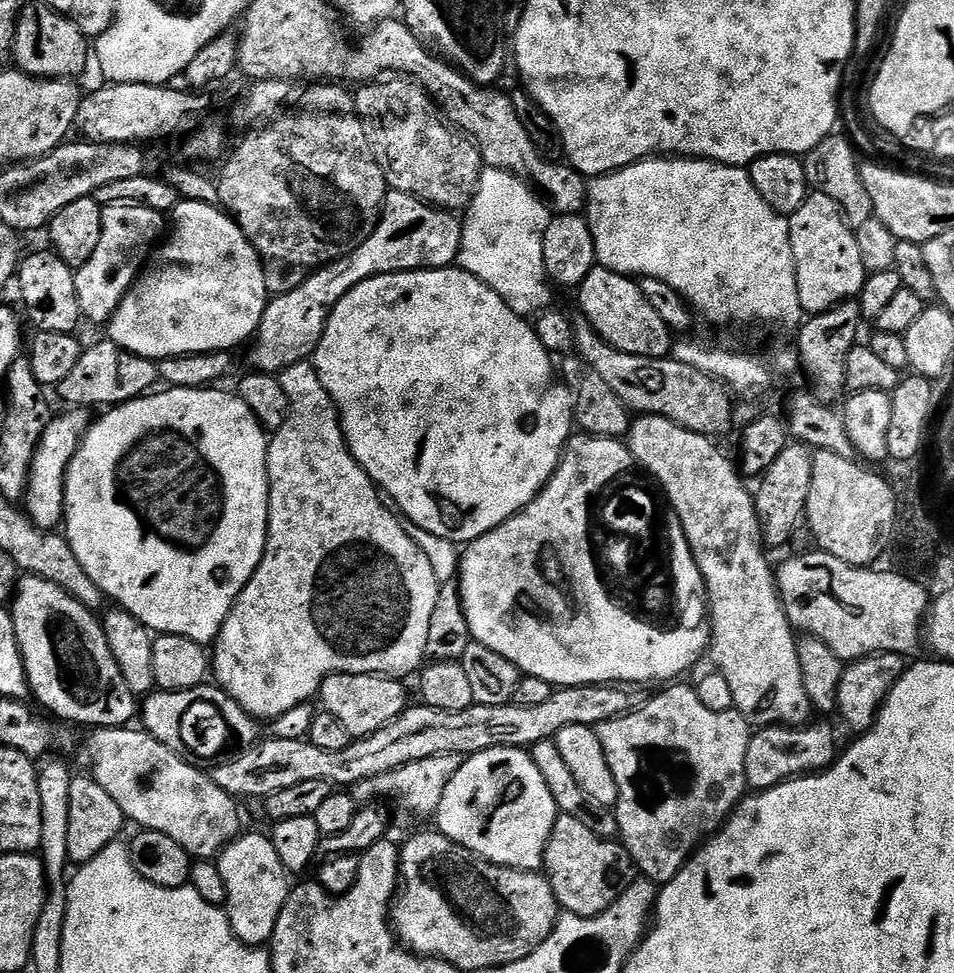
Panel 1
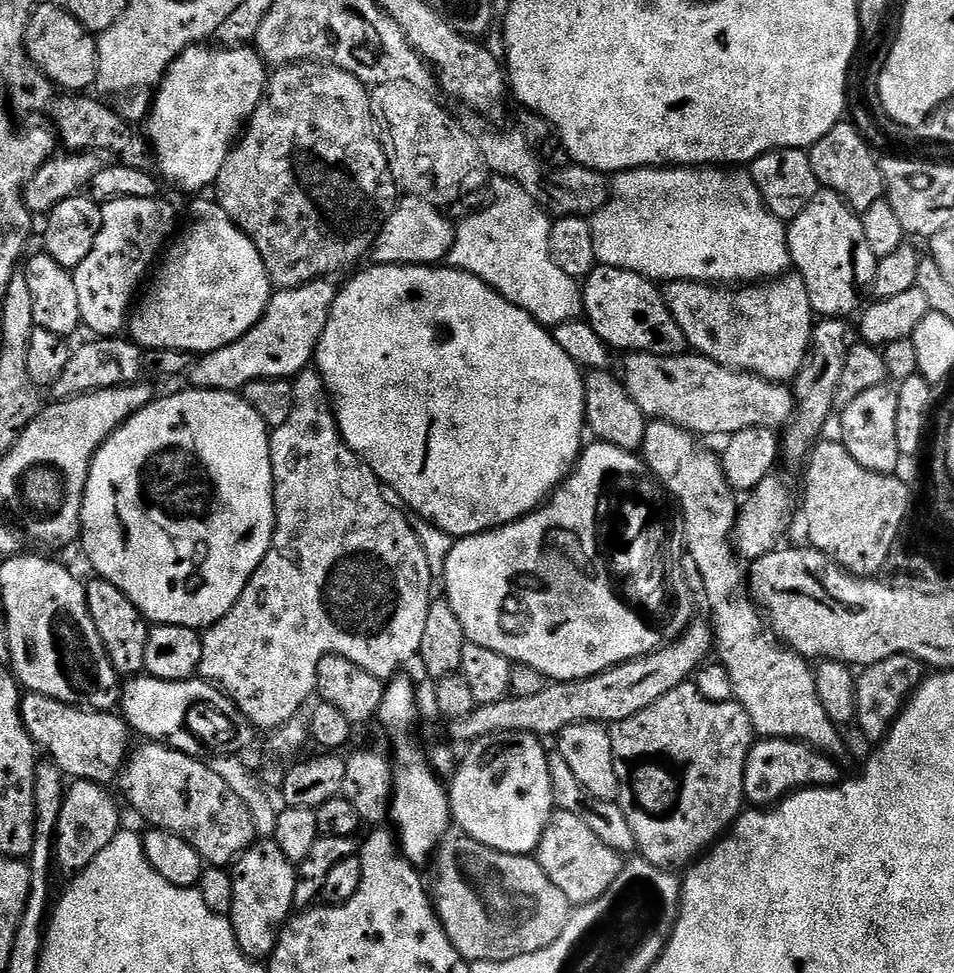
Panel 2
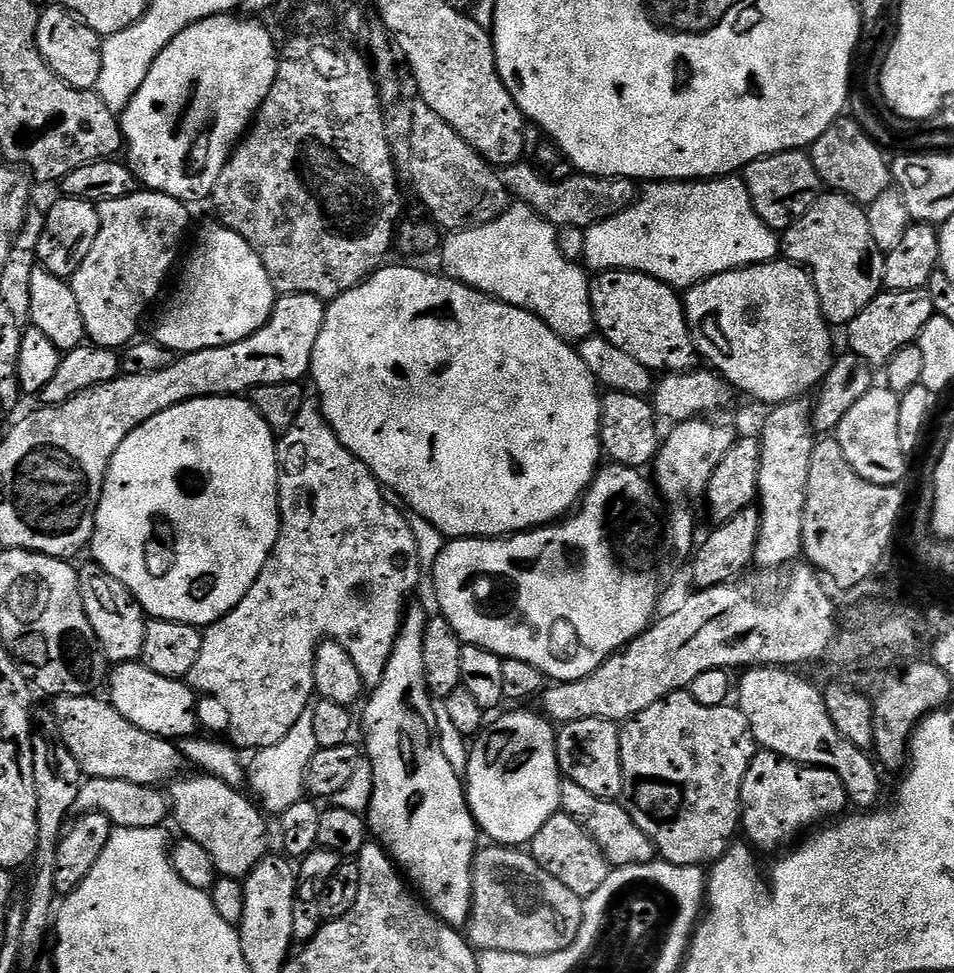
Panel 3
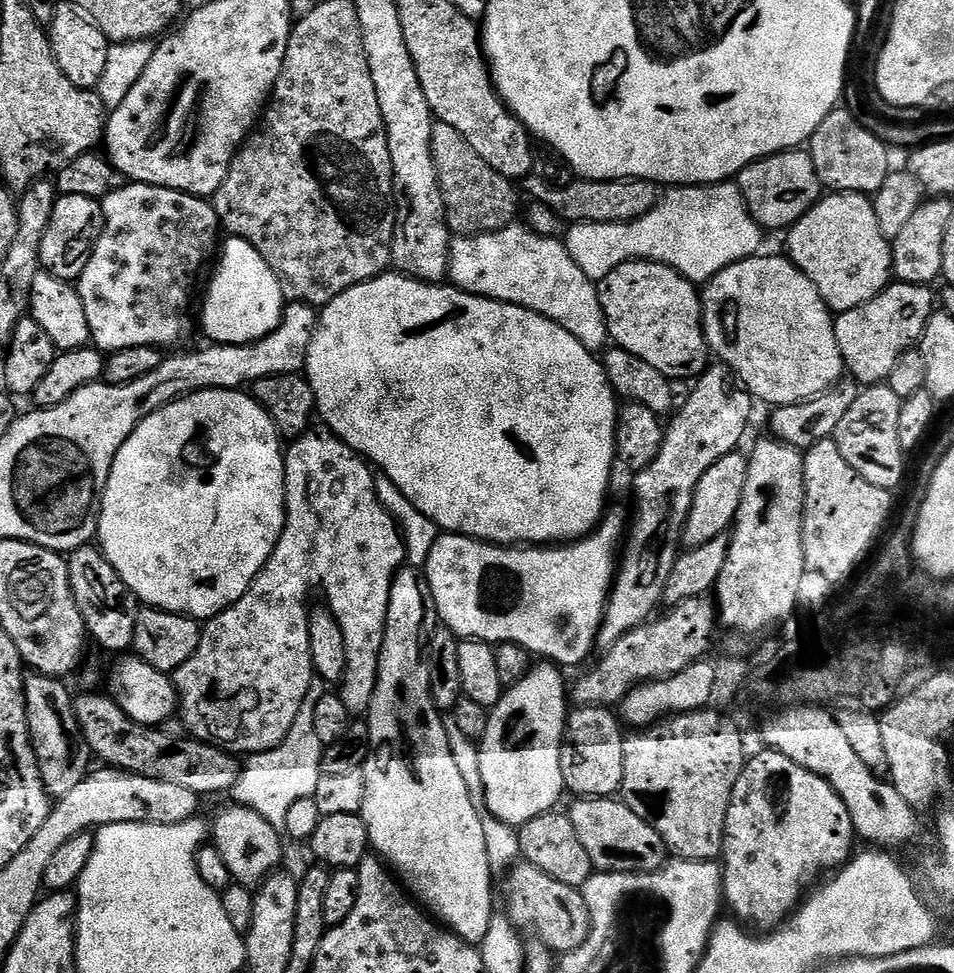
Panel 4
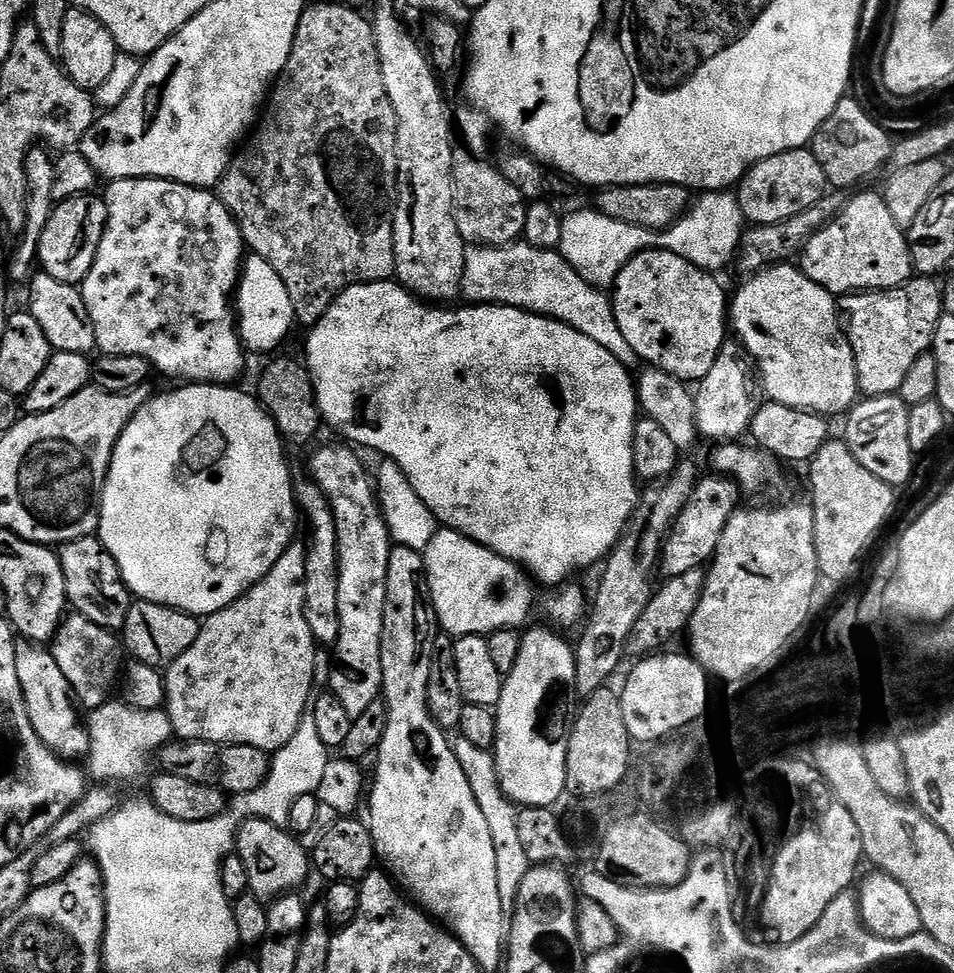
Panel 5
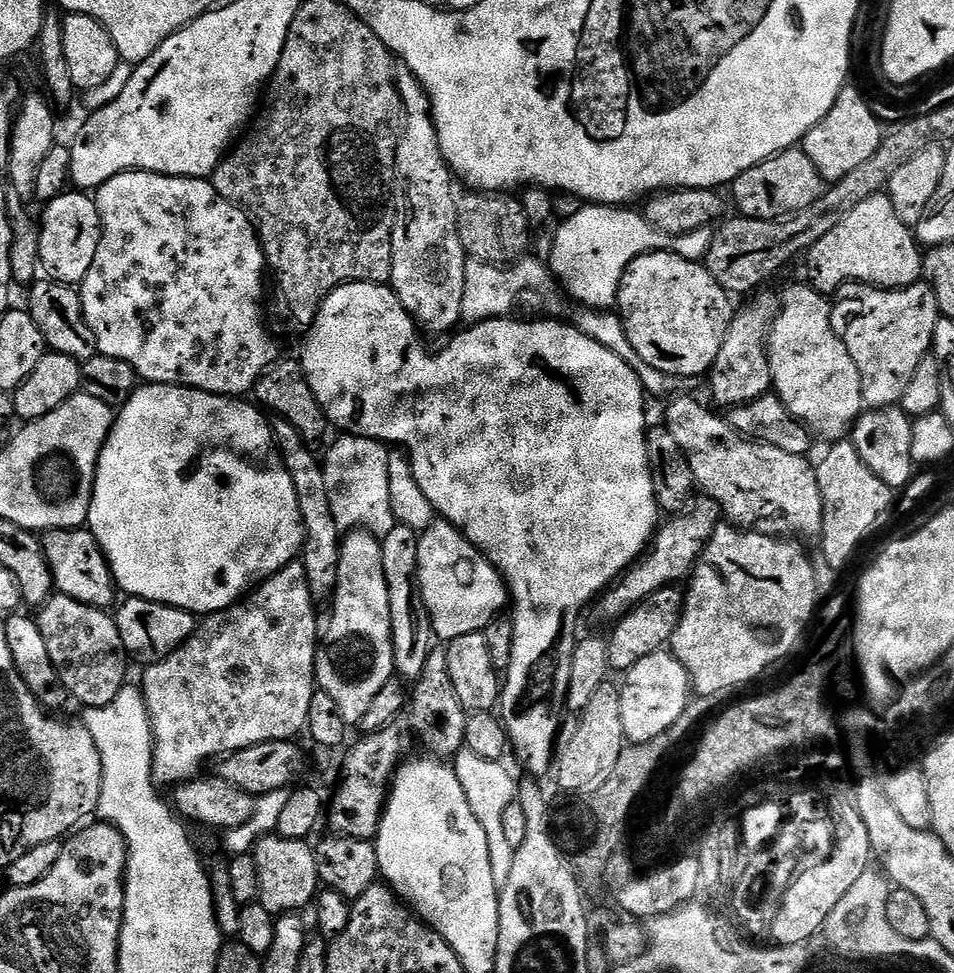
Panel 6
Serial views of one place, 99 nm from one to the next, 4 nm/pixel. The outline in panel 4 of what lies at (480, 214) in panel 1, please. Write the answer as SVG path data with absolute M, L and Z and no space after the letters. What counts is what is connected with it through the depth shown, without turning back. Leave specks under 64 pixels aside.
M513 222L502 230L481 236L456 236L448 259L448 276L451 283L464 292L503 304L522 306L558 322L591 352L600 354L609 347L608 323L600 305L597 285L589 276L582 274L582 266L578 266L578 262L570 258L567 243L560 241L559 244L552 236L539 236L538 233L523 228L520 222Z

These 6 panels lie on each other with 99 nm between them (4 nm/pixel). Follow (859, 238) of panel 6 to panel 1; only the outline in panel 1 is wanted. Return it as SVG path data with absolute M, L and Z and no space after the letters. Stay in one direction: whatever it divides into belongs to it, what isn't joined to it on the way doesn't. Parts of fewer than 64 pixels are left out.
M815 190L798 206L794 215L788 217L790 250L794 254L798 302L808 316L828 312L843 300L856 300L864 280L870 275L862 266L862 254L858 251L858 238L854 229L844 219L834 198Z

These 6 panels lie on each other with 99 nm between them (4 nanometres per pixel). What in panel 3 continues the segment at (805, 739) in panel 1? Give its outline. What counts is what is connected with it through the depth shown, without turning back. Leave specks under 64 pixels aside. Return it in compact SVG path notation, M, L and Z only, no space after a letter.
M760 750L750 762L746 778L742 778L742 832L749 836L749 841L760 840L761 846L772 852L783 844L791 845L799 841L800 828L807 824L815 825L820 822L815 820L820 820L823 816L835 817L843 813L847 809L844 807L849 807L849 804L842 778L838 778L834 770L826 770L813 764L799 764L773 752Z

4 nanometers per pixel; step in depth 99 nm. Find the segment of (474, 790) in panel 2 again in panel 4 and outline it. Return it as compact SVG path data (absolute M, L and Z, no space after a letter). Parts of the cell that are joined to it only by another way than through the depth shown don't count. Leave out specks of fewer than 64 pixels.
M551 662L537 663L519 682L511 685L488 714L486 734L478 741L482 770L482 786L486 794L488 809L502 822L519 826L530 822L543 812L557 807L560 795L566 789L562 778L560 751L564 745L564 729L568 726L570 711L570 688L564 685L565 673Z

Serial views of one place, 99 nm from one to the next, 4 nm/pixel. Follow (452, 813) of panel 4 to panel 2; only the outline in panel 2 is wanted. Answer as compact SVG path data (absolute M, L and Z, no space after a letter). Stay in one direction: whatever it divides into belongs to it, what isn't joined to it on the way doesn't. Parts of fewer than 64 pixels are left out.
M397 674L387 681L382 706L378 713L378 724L381 724L388 732L400 736L396 740L396 758L394 757L395 784L392 787L390 820L394 825L394 831L398 837L398 843L402 855L408 861L417 866L423 866L424 863L433 859L434 853L439 849L442 841L449 835L448 827L453 827L452 803L448 800L449 789L444 788L441 777L437 775L435 769L430 763L430 756L427 751L420 749L420 744L411 736L412 723L421 719L419 706L415 704L416 684L405 674Z

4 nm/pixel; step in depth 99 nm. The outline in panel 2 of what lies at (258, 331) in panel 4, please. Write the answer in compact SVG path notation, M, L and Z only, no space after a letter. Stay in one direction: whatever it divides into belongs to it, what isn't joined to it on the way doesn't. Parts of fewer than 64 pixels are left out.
M204 198L193 199L196 201L192 204L192 225L189 226L188 233L181 238L180 244L173 243L167 249L163 257L164 265L162 260L159 265L160 273L159 268L155 273L157 276L152 289L139 297L131 313L130 336L141 349L173 348L189 354L216 352L242 338L262 319L264 311L268 309L274 285L268 279L268 271L254 242L246 238L246 234L242 234L238 226L234 226L226 210L222 210L215 199L200 199Z

